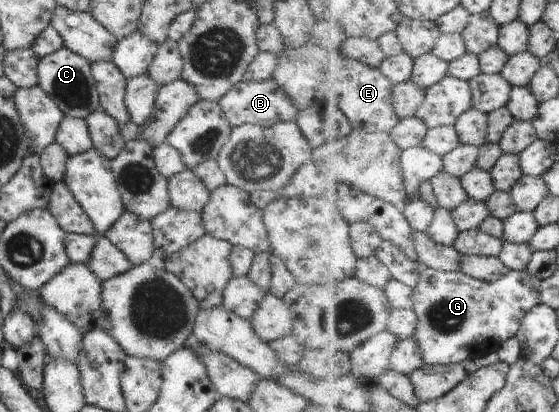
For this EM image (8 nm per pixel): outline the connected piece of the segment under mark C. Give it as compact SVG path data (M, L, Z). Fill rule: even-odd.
M65 47L60 48L57 52L40 60L37 74L39 87L54 102L64 117L85 120L92 112L101 111L91 64L79 54Z

